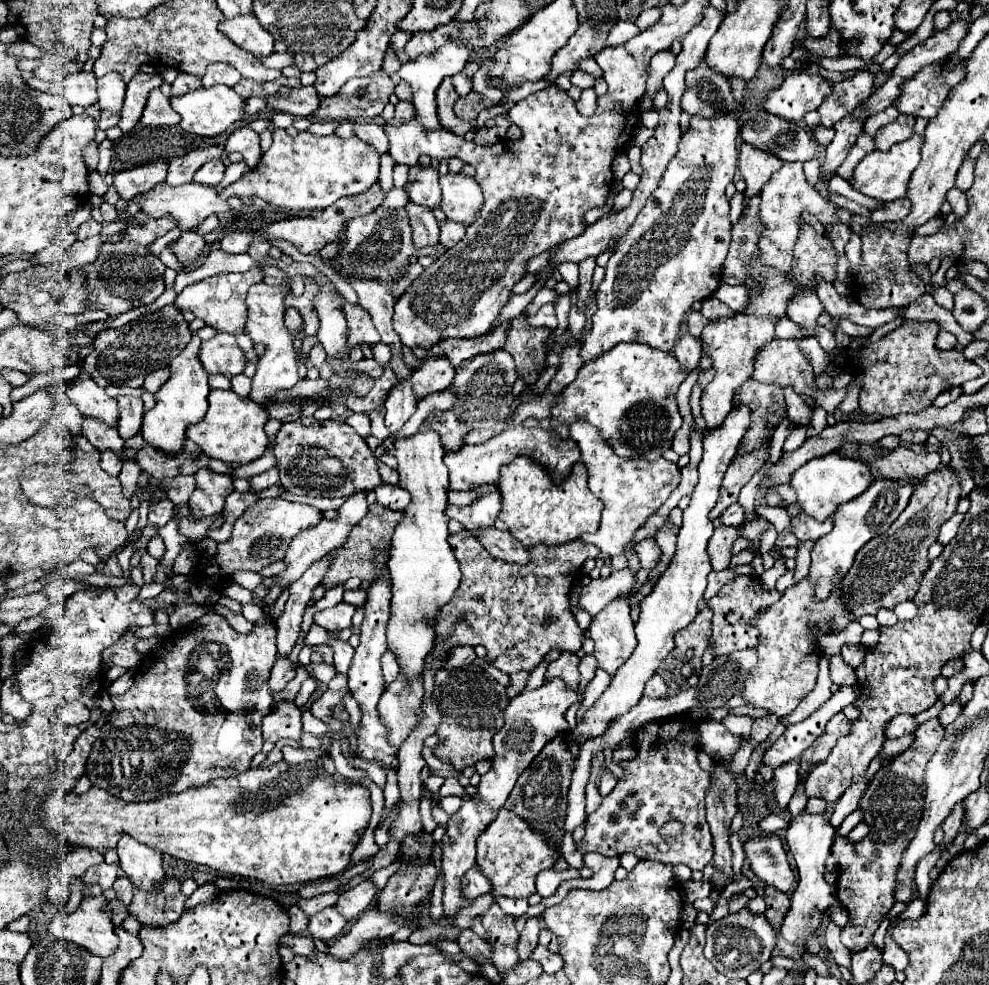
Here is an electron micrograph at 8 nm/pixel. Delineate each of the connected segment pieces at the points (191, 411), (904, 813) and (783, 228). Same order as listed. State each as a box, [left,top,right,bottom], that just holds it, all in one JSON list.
[[141,336,209,456],[831,720,943,952],[759,162,839,274]]

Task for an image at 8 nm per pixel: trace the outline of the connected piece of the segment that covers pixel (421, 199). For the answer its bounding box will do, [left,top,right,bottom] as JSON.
[409,166,441,208]

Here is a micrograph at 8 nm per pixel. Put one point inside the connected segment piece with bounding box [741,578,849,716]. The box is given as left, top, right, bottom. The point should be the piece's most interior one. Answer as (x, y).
(786, 671)

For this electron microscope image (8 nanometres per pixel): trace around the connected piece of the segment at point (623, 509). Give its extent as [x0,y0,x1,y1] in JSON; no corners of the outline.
[571,422,681,574]

